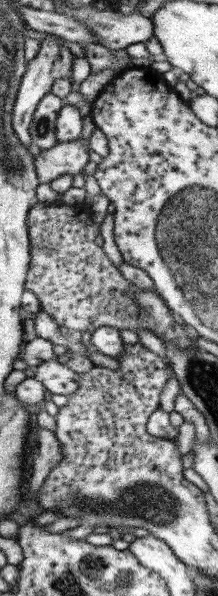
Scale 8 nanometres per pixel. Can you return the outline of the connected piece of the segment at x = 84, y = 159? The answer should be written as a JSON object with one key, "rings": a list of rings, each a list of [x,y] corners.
{"rings":[[[81,136],[73,141],[61,142],[35,155],[36,172],[39,181],[51,183],[60,175],[75,175],[83,172],[89,160],[89,141],[82,142]]]}

